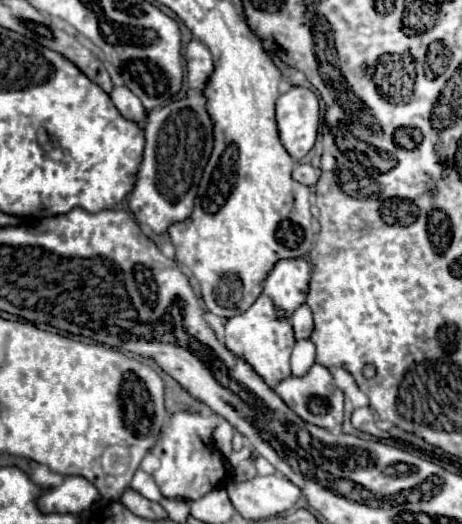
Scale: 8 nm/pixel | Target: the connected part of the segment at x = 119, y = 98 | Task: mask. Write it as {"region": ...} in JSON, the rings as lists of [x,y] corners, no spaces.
{"region":[[[114,87],[112,91],[112,101],[116,105],[116,109],[130,121],[134,123],[142,123],[144,117],[146,117],[146,109],[142,107],[140,99],[126,87]]]}

